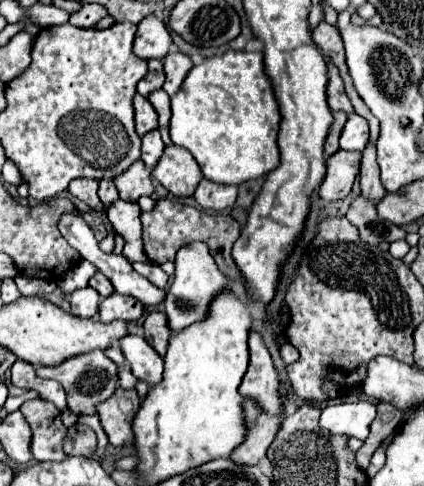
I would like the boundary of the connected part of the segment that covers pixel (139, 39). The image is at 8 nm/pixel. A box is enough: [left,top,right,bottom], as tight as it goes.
[133,16,171,58]

